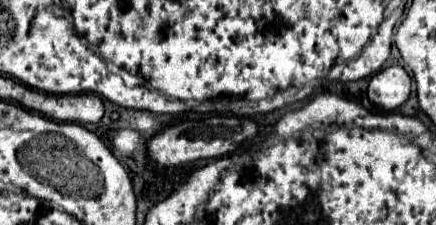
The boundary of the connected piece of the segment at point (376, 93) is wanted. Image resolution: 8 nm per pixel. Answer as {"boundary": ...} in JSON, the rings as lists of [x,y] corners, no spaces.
{"boundary":[[[399,65],[387,67],[379,71],[371,81],[369,81],[369,101],[377,105],[383,111],[395,111],[401,107],[411,93],[411,79],[407,71]]]}

